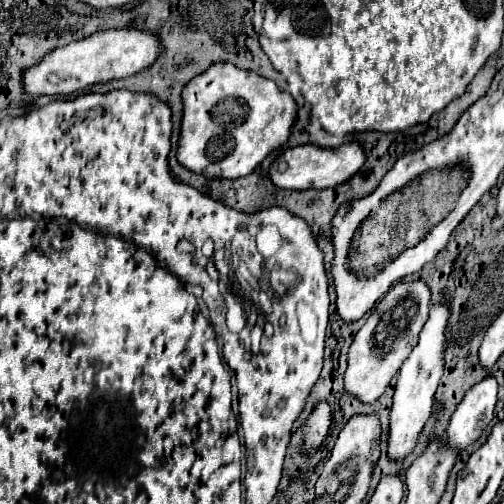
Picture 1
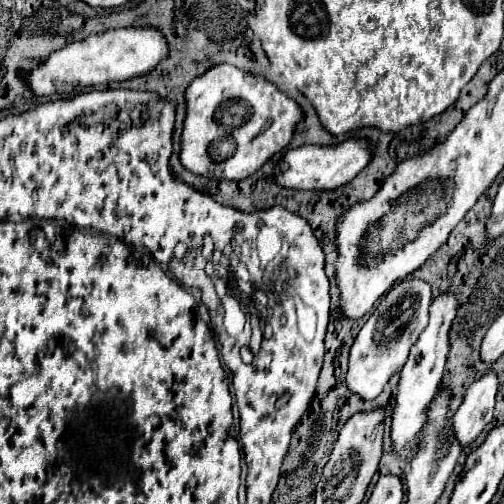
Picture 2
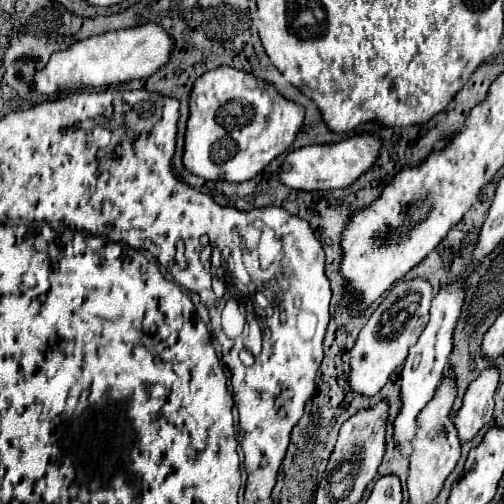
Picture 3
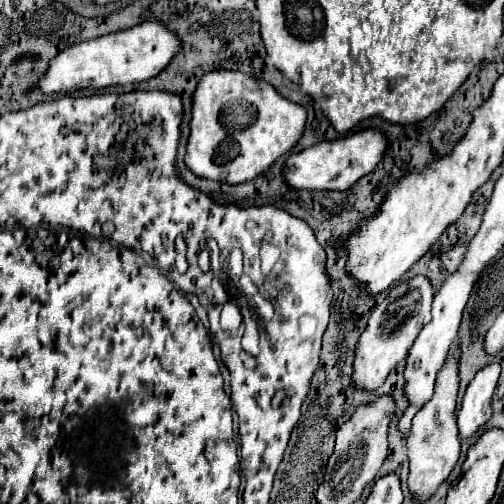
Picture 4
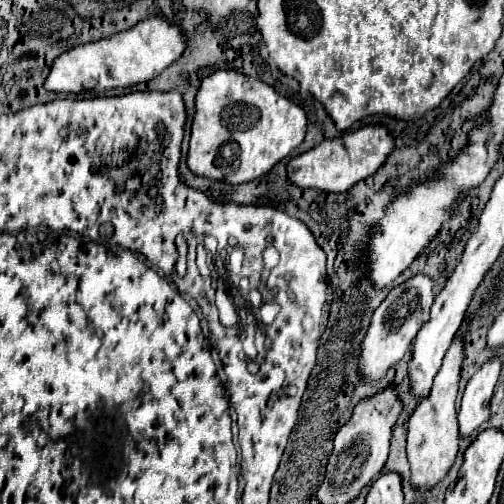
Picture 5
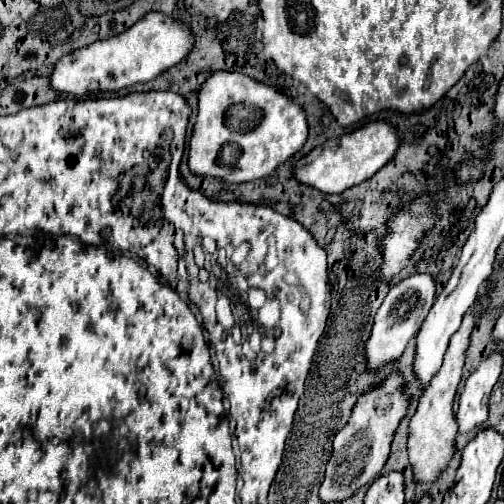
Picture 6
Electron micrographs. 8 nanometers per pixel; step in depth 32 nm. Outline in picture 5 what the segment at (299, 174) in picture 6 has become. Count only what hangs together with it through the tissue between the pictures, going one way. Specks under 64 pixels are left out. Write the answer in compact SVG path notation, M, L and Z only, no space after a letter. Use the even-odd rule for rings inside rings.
M364 126L334 140L324 140L308 152L288 162L288 180L298 188L316 188L322 192L346 192L368 178L392 152L392 134L384 126Z

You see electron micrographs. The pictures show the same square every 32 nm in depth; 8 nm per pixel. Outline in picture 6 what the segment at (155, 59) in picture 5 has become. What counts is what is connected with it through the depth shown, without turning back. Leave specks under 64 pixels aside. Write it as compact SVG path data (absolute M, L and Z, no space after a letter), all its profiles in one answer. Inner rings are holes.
M152 12L116 36L98 40L62 56L50 76L50 88L76 98L96 90L122 90L138 82L154 80L160 72L178 64L188 54L188 48L192 48L190 28L162 12Z

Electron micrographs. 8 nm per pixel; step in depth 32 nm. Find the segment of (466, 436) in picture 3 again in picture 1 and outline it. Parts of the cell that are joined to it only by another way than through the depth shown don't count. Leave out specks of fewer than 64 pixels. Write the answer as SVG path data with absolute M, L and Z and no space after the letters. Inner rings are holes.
M486 376L482 382L474 384L464 400L454 410L450 424L446 428L446 446L450 446L456 452L462 452L470 444L474 444L484 428L494 418L494 406L496 406L496 392L498 384L492 376Z

